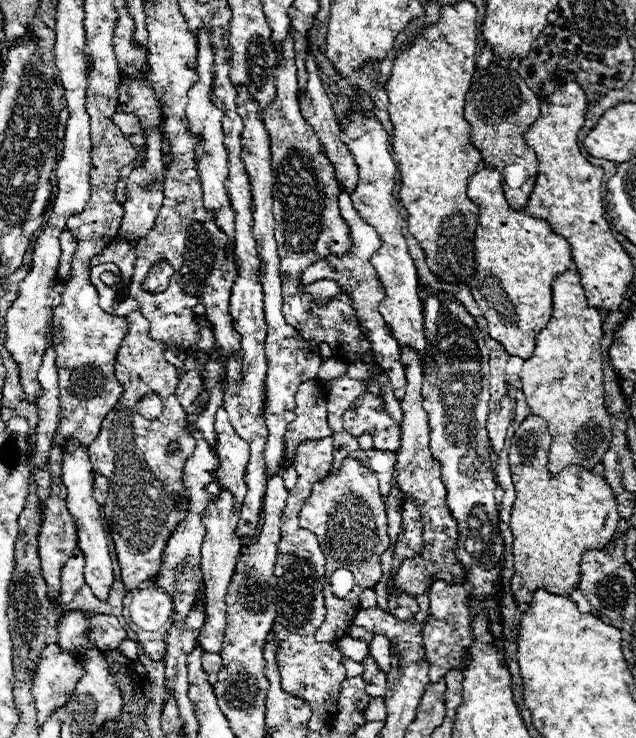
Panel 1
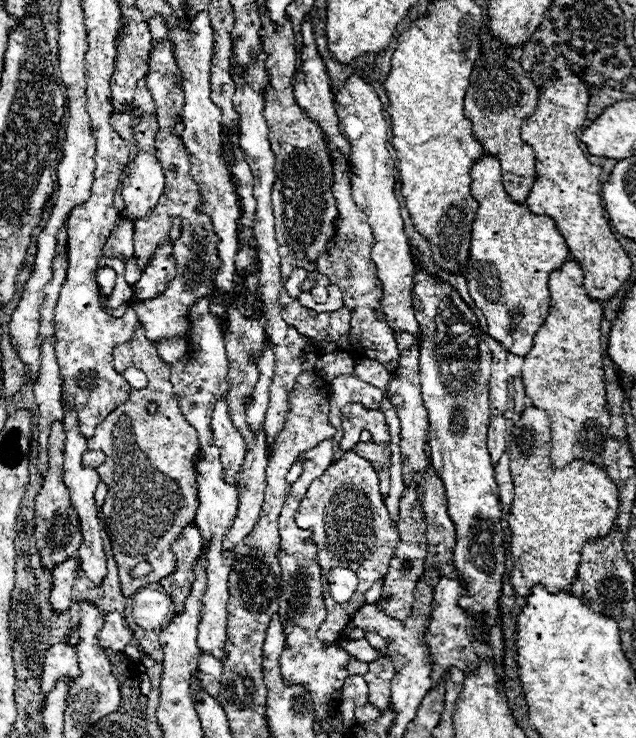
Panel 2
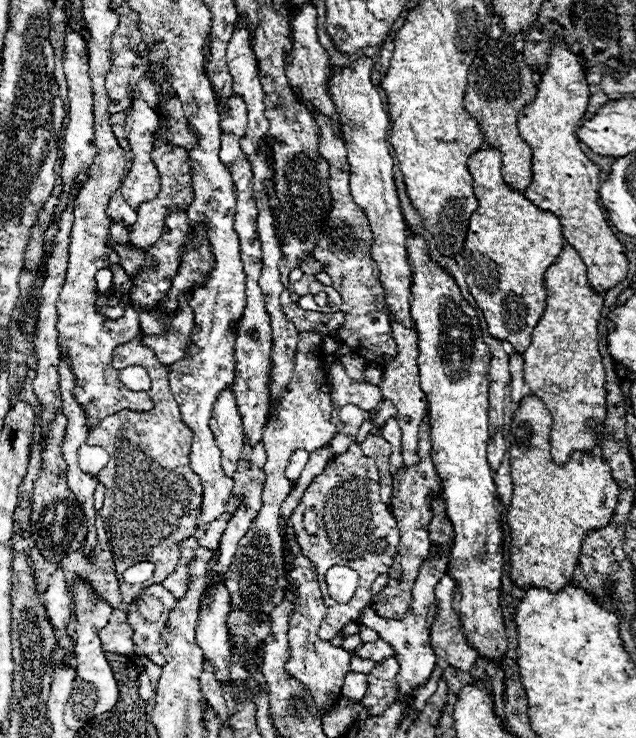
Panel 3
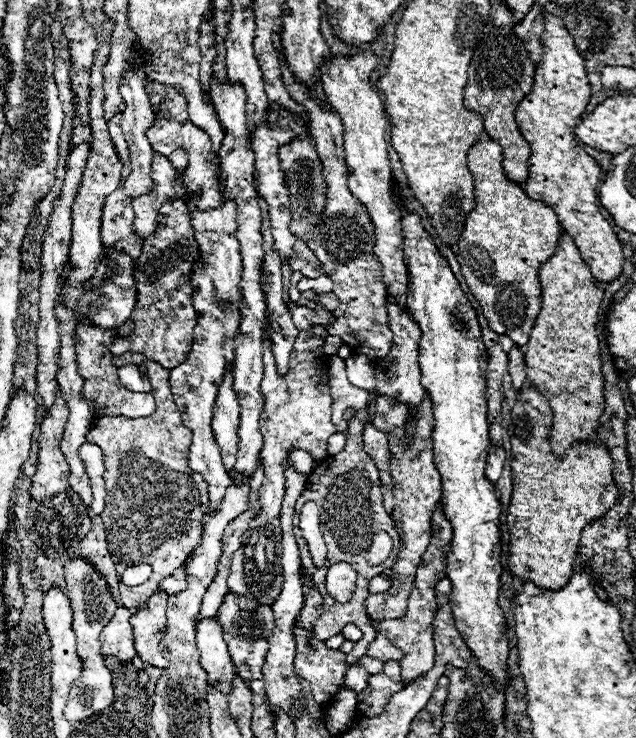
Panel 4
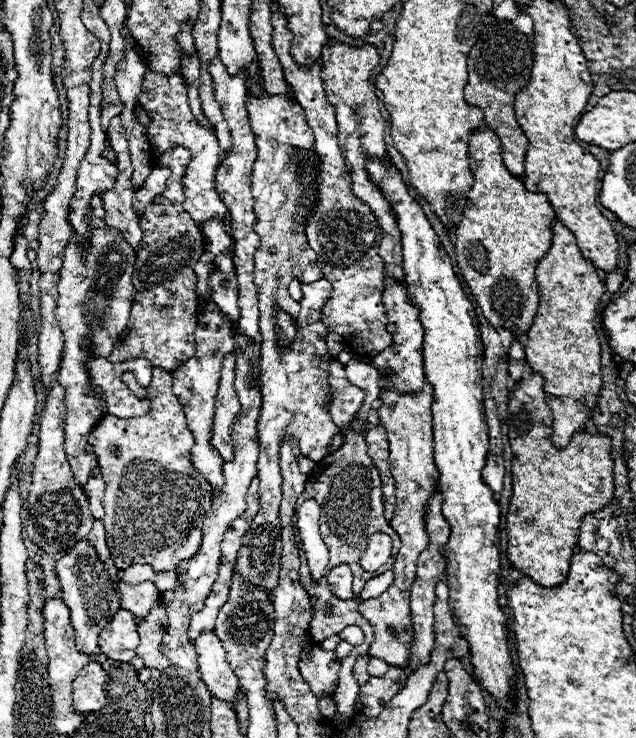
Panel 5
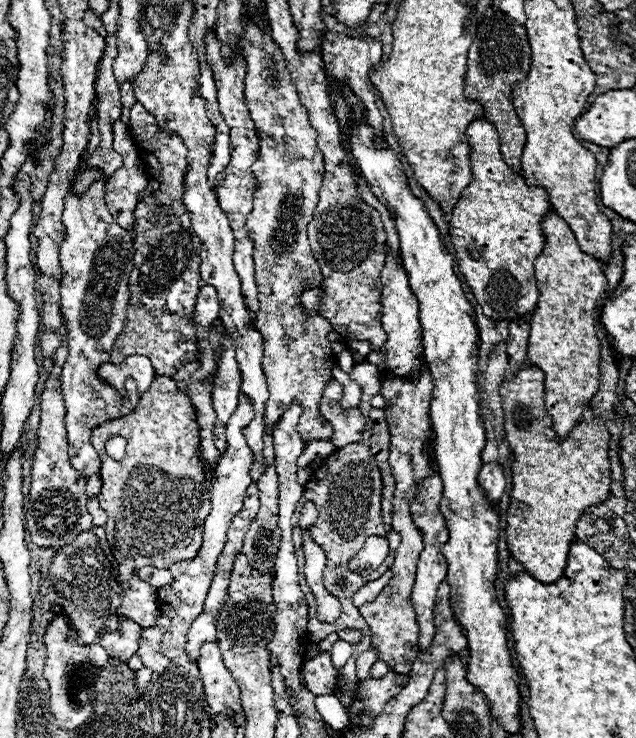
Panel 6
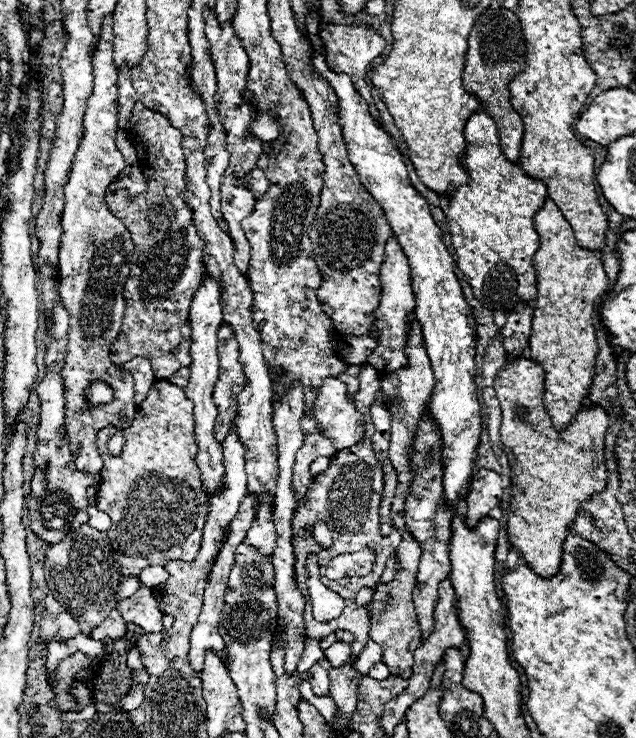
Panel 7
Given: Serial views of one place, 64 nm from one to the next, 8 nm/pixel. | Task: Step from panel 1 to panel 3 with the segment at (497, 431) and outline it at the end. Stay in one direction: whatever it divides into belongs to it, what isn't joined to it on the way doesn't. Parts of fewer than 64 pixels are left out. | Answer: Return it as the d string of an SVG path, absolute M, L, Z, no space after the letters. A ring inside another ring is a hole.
M496 432L494 438L490 438L488 442L488 464L490 464L490 470L496 472L506 456L506 444L504 444L504 438L502 438L502 432Z

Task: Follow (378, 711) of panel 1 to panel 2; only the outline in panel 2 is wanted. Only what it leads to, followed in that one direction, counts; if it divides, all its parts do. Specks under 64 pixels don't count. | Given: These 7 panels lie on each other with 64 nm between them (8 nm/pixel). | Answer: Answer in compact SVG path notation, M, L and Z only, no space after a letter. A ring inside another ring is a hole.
M360 706L360 708L356 708L356 712L354 712L354 718L358 720L358 722L366 722L366 720L376 720L383 713L381 710L374 710L372 706Z

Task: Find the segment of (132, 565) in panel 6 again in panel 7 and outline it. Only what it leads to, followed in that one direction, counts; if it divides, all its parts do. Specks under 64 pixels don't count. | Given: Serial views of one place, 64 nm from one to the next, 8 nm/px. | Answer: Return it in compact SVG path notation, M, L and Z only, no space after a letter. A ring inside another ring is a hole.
M156 380L146 400L138 406L136 418L130 428L122 430L126 440L122 454L112 456L108 452L108 440L118 432L118 428L108 426L98 434L100 456L104 458L102 482L100 482L100 500L98 510L106 512L112 518L112 530L108 532L112 548L116 552L122 576L138 576L144 566L164 566L170 560L192 562L200 550L202 530L208 514L206 494L202 490L198 468L194 466L194 454L198 452L194 440L194 404L186 398L184 390L172 386L166 380ZM139 586L136 594L116 606L126 622L142 626L146 632L162 632L162 612L158 610L152 588Z

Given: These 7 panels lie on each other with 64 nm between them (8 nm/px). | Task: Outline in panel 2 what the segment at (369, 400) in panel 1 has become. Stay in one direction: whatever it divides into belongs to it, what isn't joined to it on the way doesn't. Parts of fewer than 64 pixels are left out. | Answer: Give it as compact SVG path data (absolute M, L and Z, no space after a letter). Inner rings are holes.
M350 404L342 408L342 430L344 436L340 440L340 448L344 452L348 452L358 442L362 430L370 430L372 440L388 444L388 428L380 410L366 410L360 404Z

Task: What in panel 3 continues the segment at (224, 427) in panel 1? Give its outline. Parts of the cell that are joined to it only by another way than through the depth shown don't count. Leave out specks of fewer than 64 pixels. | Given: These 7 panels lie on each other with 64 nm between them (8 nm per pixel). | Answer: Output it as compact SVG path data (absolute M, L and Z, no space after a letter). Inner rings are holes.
M224 388L216 398L214 414L212 414L212 432L216 434L216 444L222 450L224 472L232 478L236 472L240 454L244 450L244 436L242 436L242 420L238 414L234 392Z

